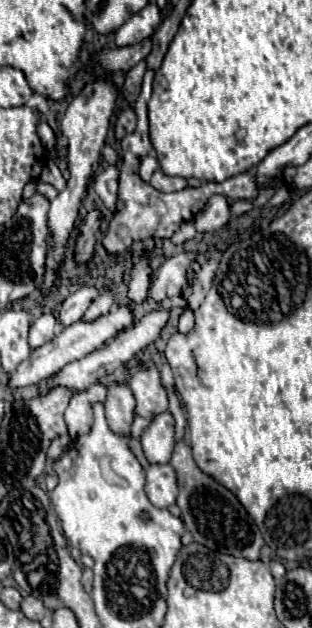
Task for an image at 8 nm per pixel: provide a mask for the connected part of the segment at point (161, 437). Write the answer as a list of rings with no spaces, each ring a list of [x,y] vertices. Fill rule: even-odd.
[[[162,412],[152,418],[148,428],[140,436],[144,454],[150,464],[166,464],[174,450],[174,418],[170,412]]]

